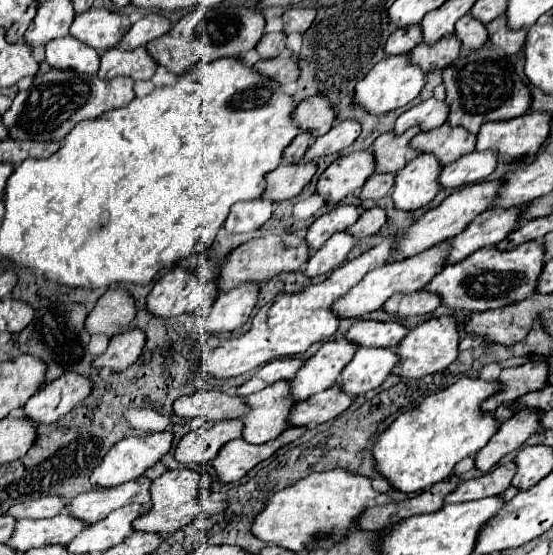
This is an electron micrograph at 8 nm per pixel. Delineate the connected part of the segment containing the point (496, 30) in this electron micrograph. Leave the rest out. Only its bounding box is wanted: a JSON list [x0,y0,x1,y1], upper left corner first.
[487,16,525,56]

